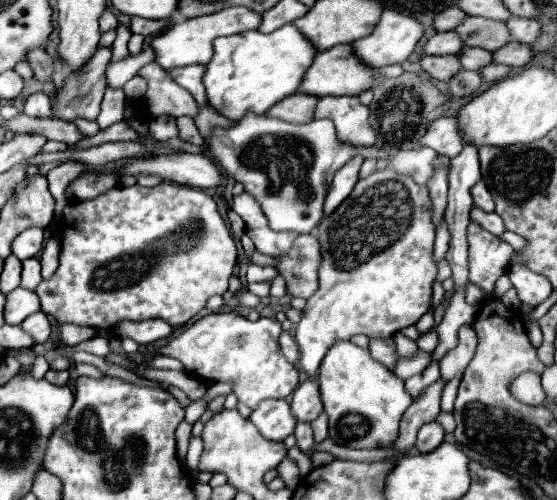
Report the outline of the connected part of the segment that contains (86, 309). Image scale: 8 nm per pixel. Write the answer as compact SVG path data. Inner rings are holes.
M161 182L155 188L143 188L139 184L129 188L115 186L93 200L69 204L59 230L63 232L59 268L51 280L41 282L35 290L41 300L41 310L59 324L71 322L105 330L113 330L121 320L147 318L163 318L171 326L187 324L205 308L211 296L227 292L229 276L237 260L237 244L217 210L217 202L199 188L169 182ZM151 248L157 250L159 258L155 266L147 268L145 260Z

